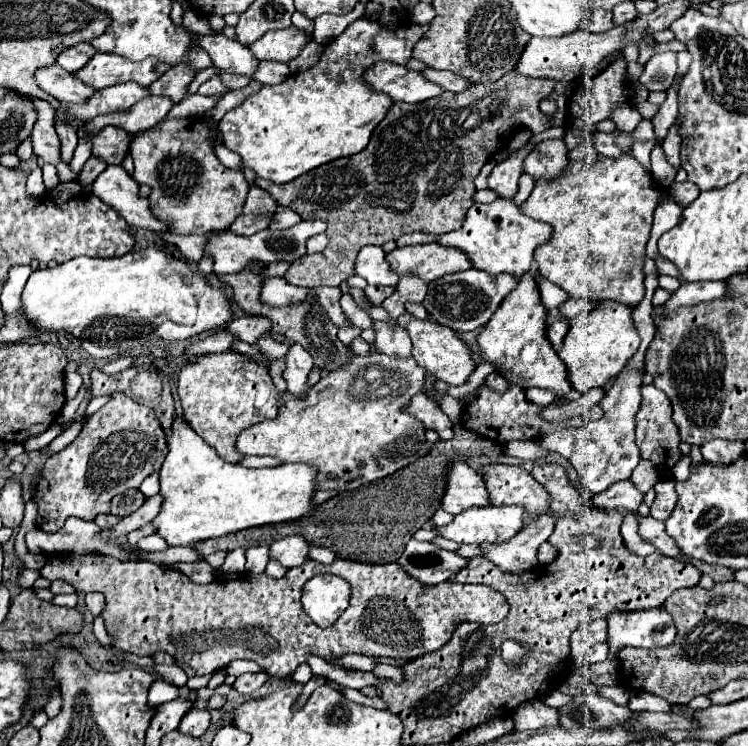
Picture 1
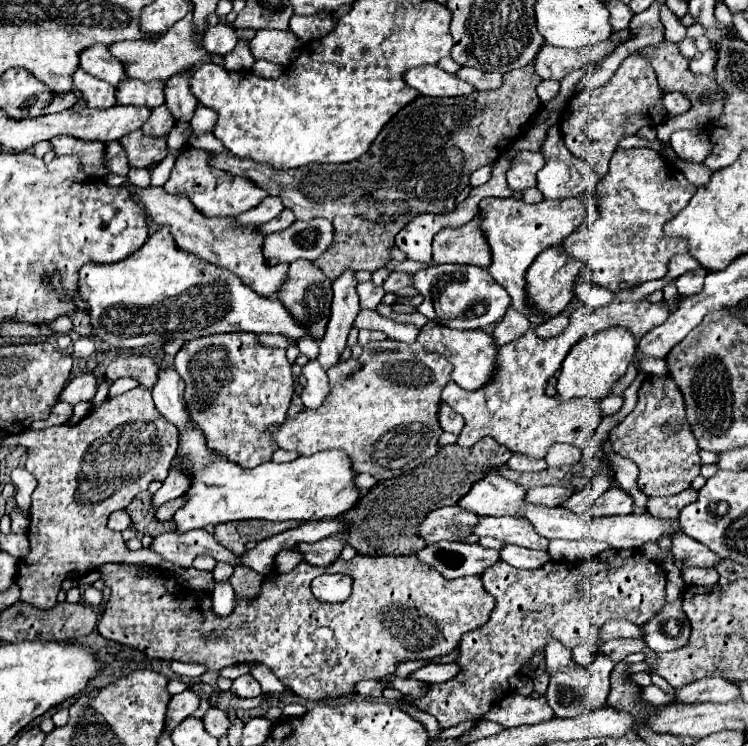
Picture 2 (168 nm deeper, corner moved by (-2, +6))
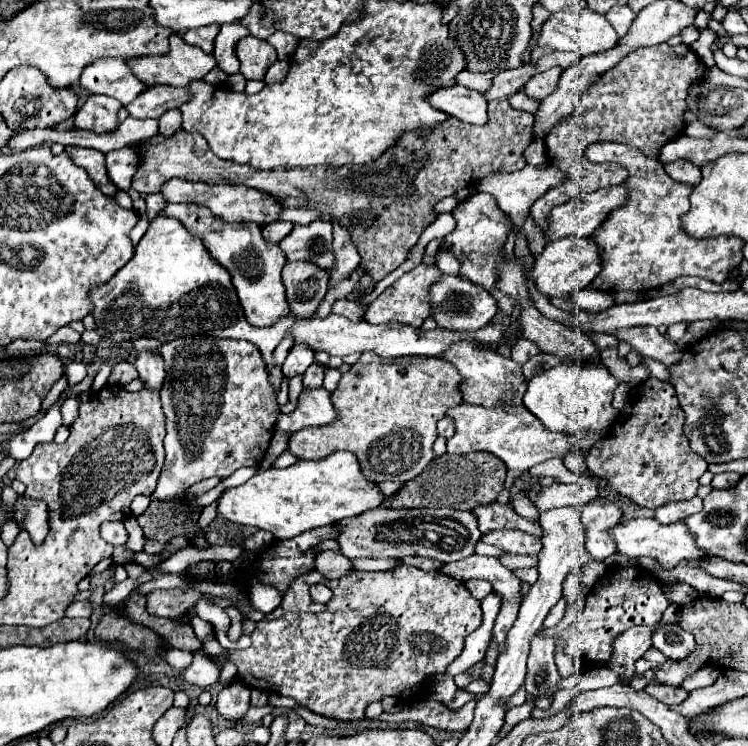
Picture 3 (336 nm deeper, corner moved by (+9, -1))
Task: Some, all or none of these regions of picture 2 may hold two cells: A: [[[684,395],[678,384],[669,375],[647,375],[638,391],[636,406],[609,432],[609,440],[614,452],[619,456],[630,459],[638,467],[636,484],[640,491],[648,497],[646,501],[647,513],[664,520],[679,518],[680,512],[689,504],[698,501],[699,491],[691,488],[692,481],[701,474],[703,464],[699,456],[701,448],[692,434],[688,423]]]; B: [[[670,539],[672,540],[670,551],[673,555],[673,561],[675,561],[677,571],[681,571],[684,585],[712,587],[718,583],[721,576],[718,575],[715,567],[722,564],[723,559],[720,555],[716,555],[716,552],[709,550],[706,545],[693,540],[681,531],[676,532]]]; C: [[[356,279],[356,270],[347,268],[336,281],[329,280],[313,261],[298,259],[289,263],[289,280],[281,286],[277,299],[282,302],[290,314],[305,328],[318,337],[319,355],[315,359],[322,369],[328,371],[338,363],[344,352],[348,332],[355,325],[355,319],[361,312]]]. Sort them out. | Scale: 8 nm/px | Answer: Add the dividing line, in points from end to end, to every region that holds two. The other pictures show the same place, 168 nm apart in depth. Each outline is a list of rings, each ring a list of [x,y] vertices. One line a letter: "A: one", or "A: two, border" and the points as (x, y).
A: two, border (690, 487), (672, 495), (648, 497)
B: two, border (714, 568), (685, 567), (681, 571)
C: two, border (333, 281), (331, 284), (330, 312), (323, 335), (318, 339)

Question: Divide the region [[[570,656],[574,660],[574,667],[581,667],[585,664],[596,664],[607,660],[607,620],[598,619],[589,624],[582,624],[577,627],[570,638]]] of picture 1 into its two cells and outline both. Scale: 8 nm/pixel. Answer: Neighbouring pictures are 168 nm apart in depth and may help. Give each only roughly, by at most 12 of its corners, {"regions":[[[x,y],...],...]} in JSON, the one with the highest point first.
{"regions":[[[607,620],[577,627],[570,638],[574,667],[587,664],[586,654],[607,641]],[[607,641],[586,654],[587,663],[592,665],[607,660]]]}

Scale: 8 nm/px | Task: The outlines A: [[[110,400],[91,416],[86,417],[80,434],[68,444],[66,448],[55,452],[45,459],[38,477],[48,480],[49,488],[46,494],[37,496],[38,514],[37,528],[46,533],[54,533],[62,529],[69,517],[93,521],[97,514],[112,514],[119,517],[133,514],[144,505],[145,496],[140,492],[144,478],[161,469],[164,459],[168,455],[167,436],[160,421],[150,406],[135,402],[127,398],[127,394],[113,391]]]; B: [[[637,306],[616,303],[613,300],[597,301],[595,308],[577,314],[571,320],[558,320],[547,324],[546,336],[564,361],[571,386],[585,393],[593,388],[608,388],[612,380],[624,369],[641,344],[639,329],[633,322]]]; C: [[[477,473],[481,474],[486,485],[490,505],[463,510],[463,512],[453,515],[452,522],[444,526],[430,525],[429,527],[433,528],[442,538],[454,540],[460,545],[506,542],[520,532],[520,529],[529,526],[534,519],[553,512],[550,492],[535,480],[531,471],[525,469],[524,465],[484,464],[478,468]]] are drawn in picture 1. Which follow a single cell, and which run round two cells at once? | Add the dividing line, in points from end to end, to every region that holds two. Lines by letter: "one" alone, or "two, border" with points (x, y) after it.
A: two, border (138, 488), (128, 488), (118, 493), (109, 502), (109, 513)
B: two, border (569, 320), (567, 332), (558, 350)
C: two, border (490, 505), (519, 505), (524, 510), (522, 517), (523, 527)

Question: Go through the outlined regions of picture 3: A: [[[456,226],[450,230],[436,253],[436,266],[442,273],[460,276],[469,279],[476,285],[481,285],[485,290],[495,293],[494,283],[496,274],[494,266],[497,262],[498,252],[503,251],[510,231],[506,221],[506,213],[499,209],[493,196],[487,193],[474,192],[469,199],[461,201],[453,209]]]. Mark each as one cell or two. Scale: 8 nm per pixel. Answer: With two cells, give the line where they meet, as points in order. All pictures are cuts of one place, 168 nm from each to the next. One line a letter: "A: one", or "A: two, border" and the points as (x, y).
A: two, border (440, 248), (445, 249), (456, 260), (460, 275)

